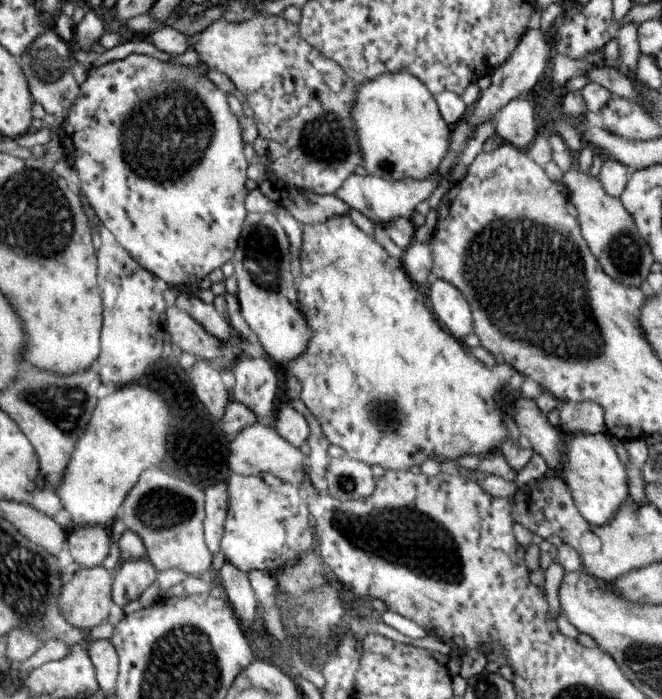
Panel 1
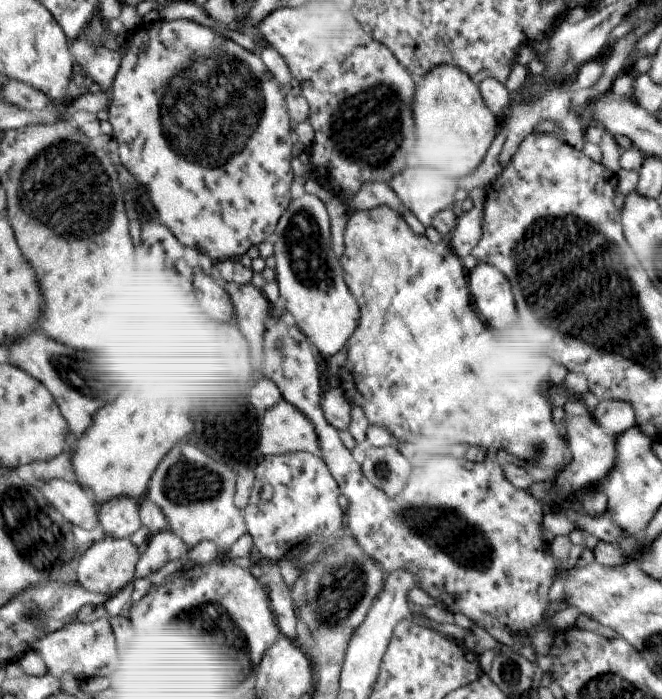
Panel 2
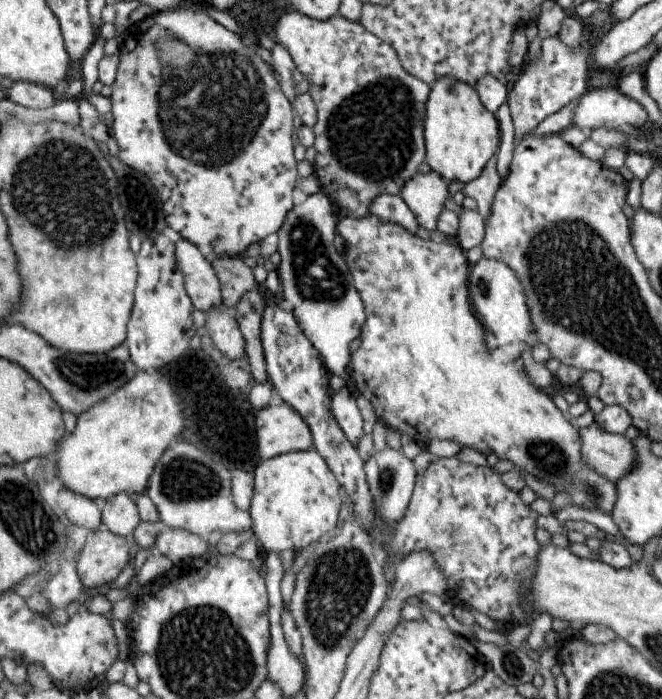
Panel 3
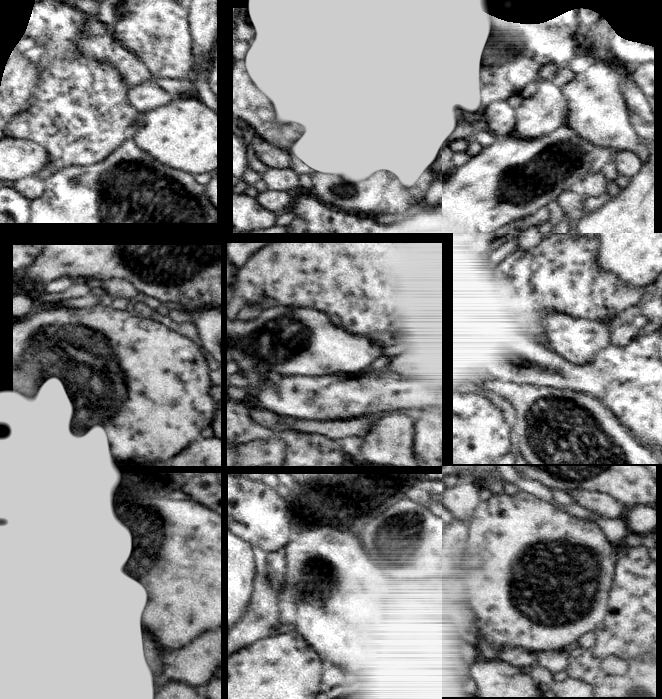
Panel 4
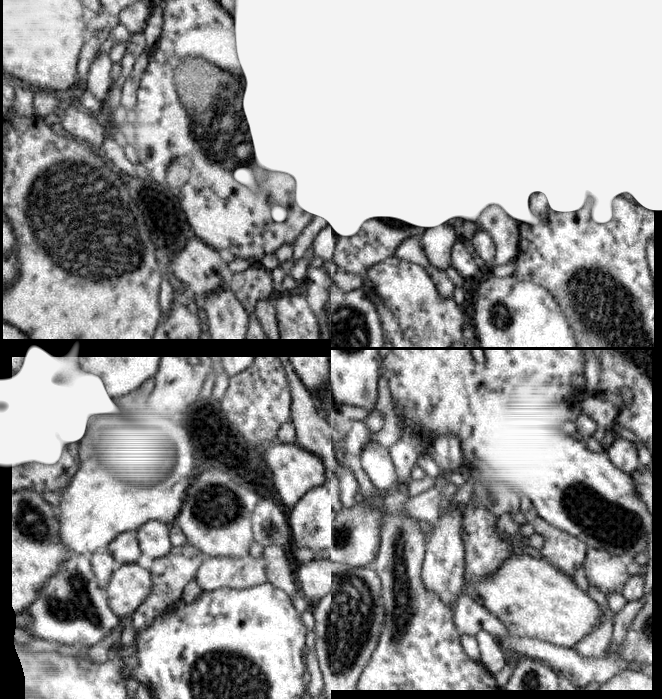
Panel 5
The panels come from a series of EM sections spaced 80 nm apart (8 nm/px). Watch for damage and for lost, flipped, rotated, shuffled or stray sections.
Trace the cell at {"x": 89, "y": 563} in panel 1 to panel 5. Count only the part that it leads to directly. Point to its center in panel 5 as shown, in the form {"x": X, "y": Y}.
{"x": 154, "y": 538}

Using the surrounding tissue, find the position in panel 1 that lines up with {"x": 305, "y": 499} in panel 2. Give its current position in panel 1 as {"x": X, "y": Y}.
{"x": 276, "y": 519}

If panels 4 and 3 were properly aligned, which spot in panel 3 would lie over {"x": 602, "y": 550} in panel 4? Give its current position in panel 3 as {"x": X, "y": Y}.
{"x": 249, "y": 684}

